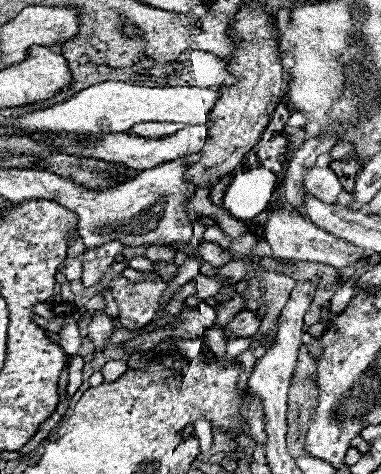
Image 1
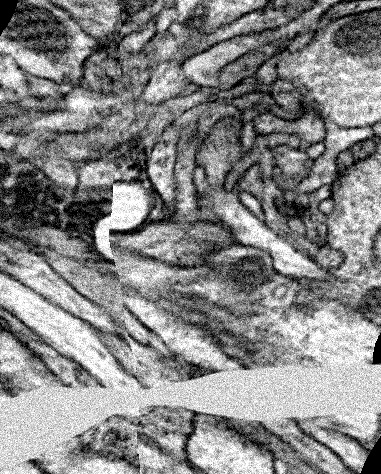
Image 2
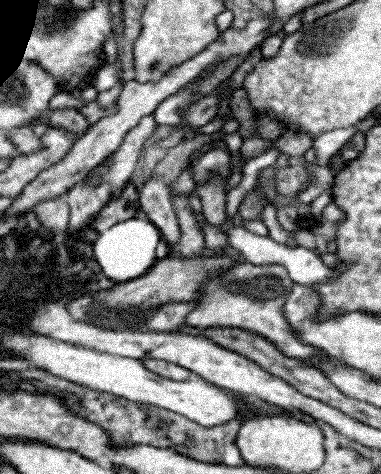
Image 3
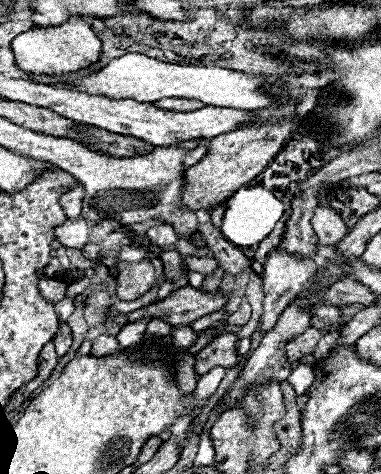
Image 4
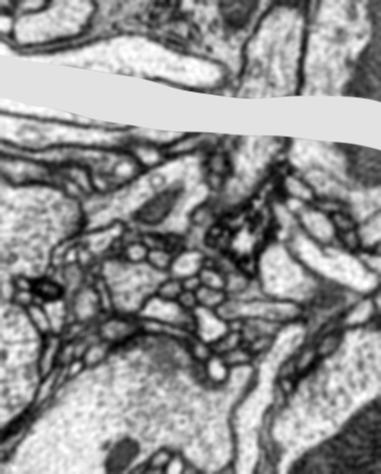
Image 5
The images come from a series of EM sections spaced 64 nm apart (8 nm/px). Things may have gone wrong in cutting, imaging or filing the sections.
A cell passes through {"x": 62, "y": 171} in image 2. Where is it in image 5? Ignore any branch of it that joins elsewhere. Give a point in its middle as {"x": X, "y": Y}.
{"x": 318, "y": 224}

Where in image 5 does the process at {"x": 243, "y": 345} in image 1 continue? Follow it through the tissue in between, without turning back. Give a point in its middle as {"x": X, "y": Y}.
{"x": 218, "y": 370}

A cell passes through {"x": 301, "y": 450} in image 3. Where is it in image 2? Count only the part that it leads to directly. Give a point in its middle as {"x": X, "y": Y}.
{"x": 241, "y": 467}

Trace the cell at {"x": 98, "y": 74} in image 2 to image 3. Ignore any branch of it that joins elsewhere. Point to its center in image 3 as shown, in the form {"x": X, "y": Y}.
{"x": 69, "y": 118}

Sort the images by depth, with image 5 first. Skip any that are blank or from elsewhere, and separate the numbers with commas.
5, 1, 4, 3, 2

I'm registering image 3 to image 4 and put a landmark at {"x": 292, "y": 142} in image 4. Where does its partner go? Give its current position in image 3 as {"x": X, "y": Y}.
{"x": 72, "y": 309}

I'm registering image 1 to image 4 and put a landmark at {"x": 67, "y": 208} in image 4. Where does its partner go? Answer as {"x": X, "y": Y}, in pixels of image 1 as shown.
{"x": 64, "y": 241}

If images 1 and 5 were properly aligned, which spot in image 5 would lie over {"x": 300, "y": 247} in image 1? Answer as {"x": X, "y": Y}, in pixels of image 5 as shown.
{"x": 292, "y": 291}

